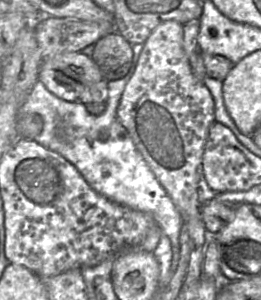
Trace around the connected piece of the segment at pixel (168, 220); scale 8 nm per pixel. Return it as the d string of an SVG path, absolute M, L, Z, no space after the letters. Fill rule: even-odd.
M143 44L132 45L133 59L127 74L121 79L107 82L108 98L102 114L92 115L86 110L83 103L78 101L69 102L56 97L40 81L36 82L26 97L19 108L19 114L37 114L42 118L42 131L34 141L49 150L59 153L72 163L96 192L115 203L150 213L153 216L162 233L171 242L173 253L171 263L172 278L180 257L181 215L137 150L128 131L117 118L117 109L123 91L135 71L142 48ZM104 128L108 128L110 132L107 141L98 139L100 131Z

